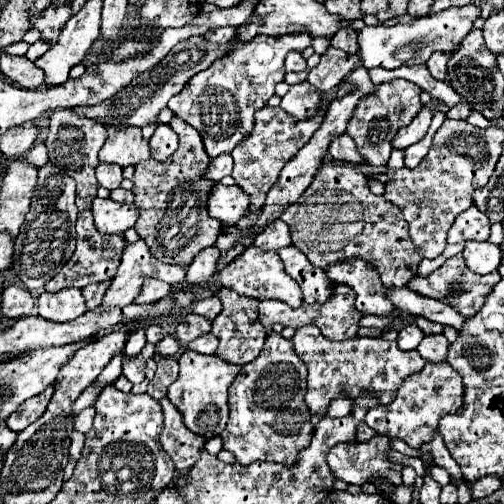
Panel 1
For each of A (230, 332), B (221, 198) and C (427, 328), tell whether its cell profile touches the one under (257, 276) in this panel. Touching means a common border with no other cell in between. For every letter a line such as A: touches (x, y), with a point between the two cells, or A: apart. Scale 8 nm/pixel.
A: touches (241, 294)
B: apart
C: apart

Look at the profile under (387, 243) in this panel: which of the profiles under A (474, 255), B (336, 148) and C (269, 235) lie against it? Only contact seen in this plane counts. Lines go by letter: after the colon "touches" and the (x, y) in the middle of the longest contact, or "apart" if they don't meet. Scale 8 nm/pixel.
A: apart
B: touches (343, 163)
C: touches (288, 227)

